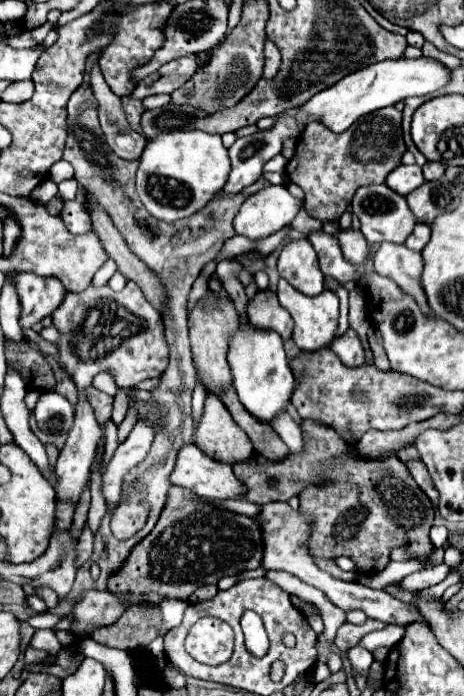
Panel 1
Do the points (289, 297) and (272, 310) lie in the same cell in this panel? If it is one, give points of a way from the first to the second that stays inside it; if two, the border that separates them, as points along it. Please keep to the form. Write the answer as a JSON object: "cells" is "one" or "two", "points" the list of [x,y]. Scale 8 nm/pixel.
{"cells":"two","points":[[275,291],[280,305],[290,313],[294,320],[292,338]]}

